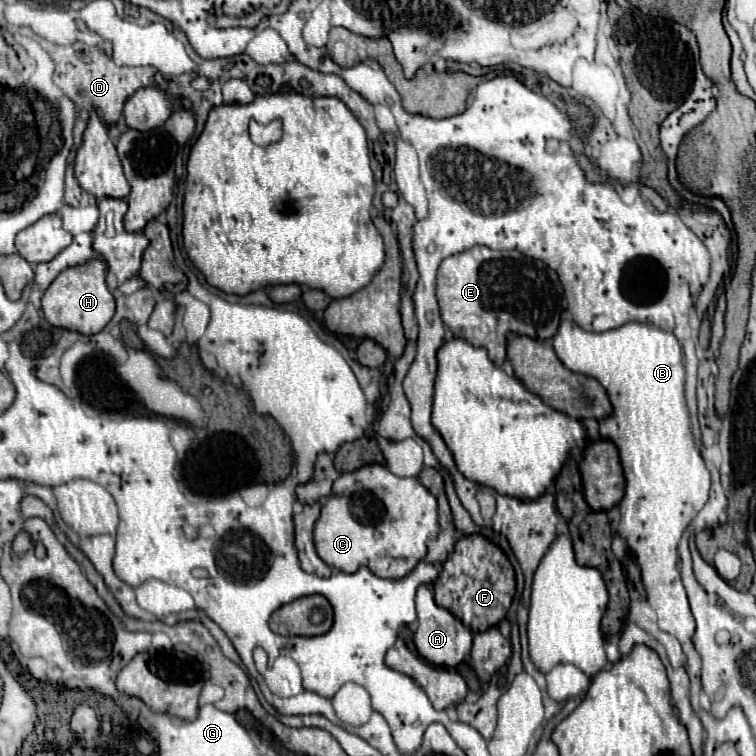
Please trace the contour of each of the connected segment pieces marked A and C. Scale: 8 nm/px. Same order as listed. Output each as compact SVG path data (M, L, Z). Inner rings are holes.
M421 585L417 591L417 621L419 621L419 627L415 631L413 641L415 641L419 655L427 659L431 665L457 667L465 659L465 655L469 655L471 643L473 643L471 631L463 627L463 623L459 623L459 619L455 619L447 609L435 603L433 593L427 585Z
M365 465L359 471L343 473L333 483L333 493L327 497L319 523L315 523L315 547L319 557L343 573L355 573L361 565L367 567L373 575L383 579L403 579L407 577L419 561L425 559L429 541L435 541L439 535L437 523L437 499L415 479L403 479L393 475L383 465Z

